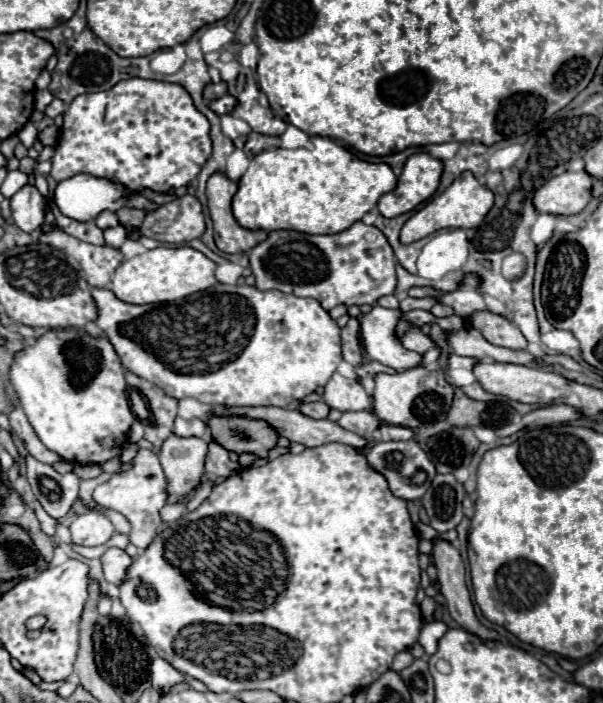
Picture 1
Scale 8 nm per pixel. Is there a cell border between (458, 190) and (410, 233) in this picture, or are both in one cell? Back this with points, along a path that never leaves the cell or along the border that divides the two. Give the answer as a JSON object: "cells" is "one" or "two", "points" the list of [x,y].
{"cells":"one","points":[[445,210],[420,219]]}

